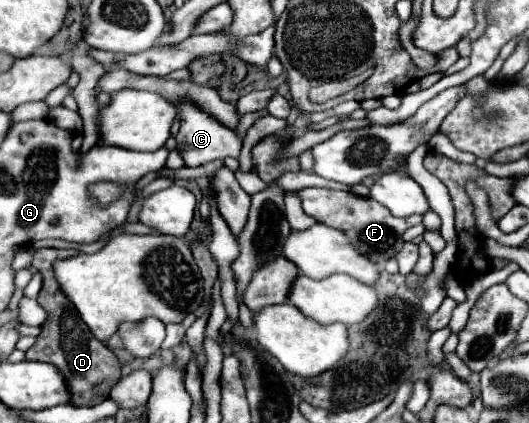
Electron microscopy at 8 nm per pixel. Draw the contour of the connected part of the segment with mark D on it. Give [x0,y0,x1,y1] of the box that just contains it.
[26,249,120,407]

